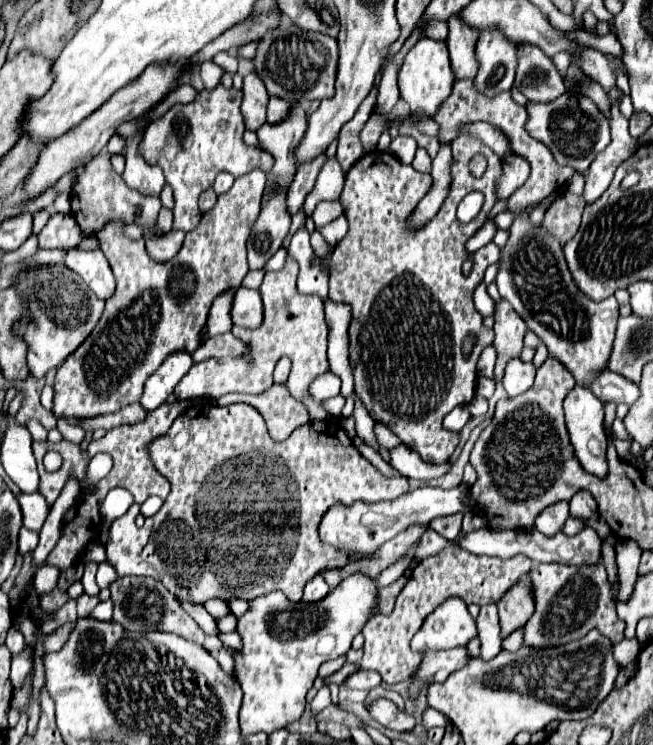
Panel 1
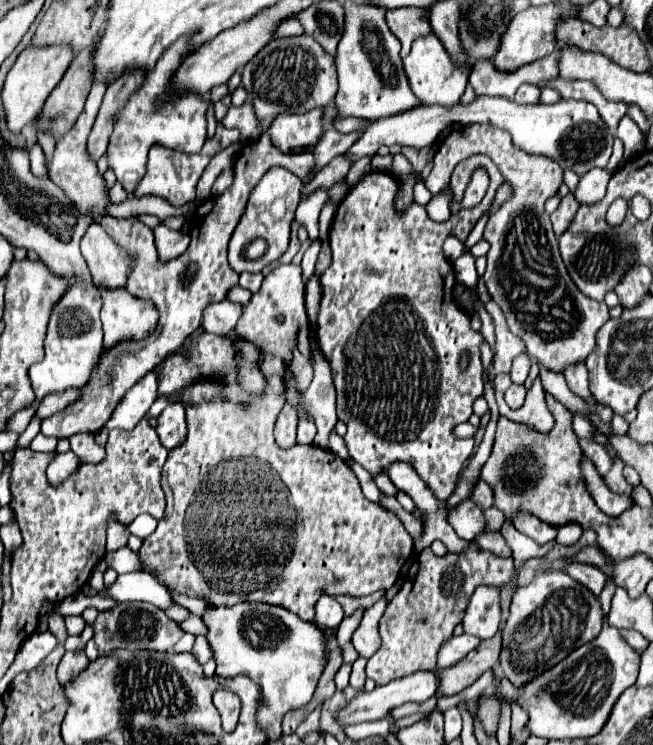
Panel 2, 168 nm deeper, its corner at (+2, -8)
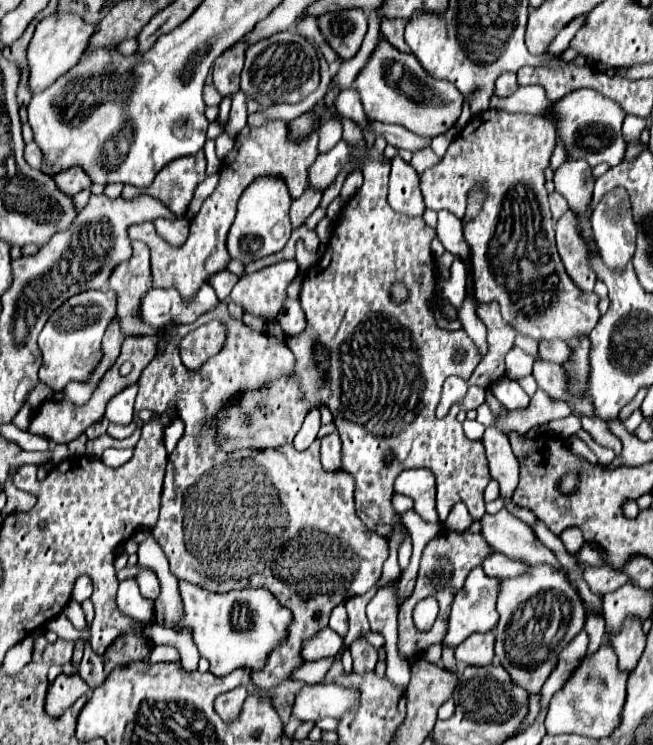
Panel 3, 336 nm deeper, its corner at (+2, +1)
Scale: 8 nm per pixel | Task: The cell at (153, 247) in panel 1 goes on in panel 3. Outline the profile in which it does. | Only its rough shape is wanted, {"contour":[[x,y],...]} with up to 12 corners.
{"contour":[[186,217],[152,223],[156,233],[170,245],[180,245],[188,237]]}

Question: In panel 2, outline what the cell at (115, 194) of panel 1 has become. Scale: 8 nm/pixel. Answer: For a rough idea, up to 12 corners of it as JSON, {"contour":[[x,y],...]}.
{"contour":[[106,88],[56,142],[50,180],[86,216],[110,206],[88,134]]}

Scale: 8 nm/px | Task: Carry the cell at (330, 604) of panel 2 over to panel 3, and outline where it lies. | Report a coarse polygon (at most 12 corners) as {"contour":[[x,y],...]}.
{"contour":[[344,605],[334,607],[330,629],[340,637],[348,633],[348,615]]}

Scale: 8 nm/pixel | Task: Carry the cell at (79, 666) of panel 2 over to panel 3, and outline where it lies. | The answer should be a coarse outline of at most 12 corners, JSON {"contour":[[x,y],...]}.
{"contour":[[80,675],[56,677],[44,709],[52,719],[88,693]]}

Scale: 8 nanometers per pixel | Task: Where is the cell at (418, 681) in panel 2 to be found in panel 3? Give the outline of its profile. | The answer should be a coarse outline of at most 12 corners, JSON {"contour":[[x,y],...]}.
{"contour":[[304,685],[292,705],[298,721],[338,719],[356,691]]}

